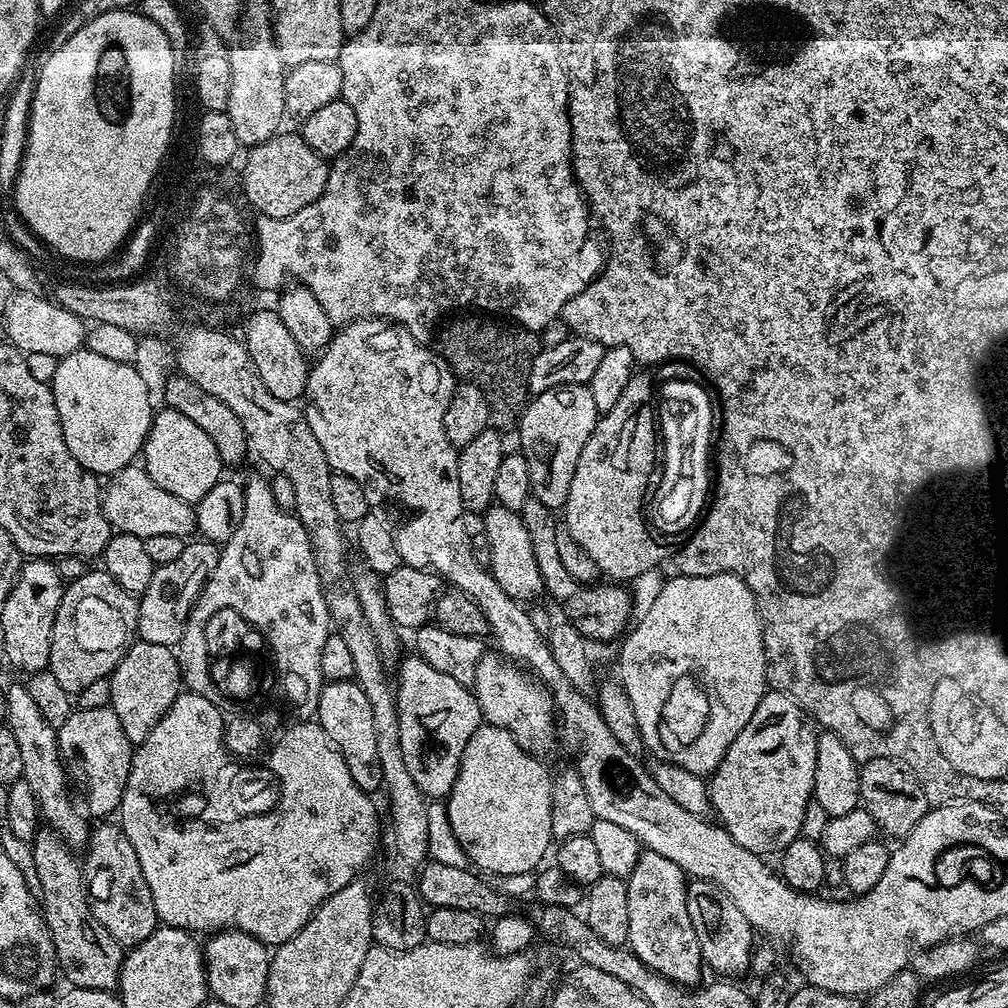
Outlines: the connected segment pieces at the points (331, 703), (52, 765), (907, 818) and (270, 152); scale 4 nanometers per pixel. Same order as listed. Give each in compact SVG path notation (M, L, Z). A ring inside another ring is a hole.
M333 680L325 683L320 695L320 701L318 702L315 719L318 721L320 729L328 735L328 740L332 746L337 748L342 754L342 758L350 770L350 778L354 778L354 782L358 782L358 786L363 792L369 794L375 793L375 788L379 789L382 783L377 753L377 740L374 739L373 731L374 710L370 710L370 701L366 698L363 690L360 689L359 684L352 680Z
M23 683L7 685L6 691L8 694L6 726L14 734L22 753L24 771L22 779L36 795L36 802L41 809L56 808L64 800L64 768L66 769L56 741L57 729L53 728L50 722L46 722L46 718L42 718L42 713L39 712L37 704L31 700L27 687Z
M874 758L863 761L860 770L860 803L876 820L877 829L888 836L903 838L918 826L930 807L916 775L901 760Z
M282 134L253 145L244 168L240 170L245 201L256 208L259 215L281 220L313 204L325 190L329 165L305 142L301 135Z

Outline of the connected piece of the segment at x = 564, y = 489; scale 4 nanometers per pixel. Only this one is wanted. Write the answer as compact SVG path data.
M582 384L551 388L549 392L533 395L529 399L520 416L518 448L526 458L526 466L530 466L532 496L542 502L542 506L563 509L570 494L570 478L574 478L578 458L582 458L582 446L586 446L586 438L590 438L597 419L594 394Z

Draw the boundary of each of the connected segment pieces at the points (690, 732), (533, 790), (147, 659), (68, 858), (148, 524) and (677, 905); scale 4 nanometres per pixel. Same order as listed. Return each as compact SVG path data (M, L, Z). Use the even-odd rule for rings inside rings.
M719 572L713 576L682 576L673 575L674 578L665 579L662 594L639 617L636 629L629 631L623 637L624 645L620 648L620 674L618 680L623 684L626 694L630 698L630 706L634 706L634 718L638 718L638 730L644 739L644 747L649 753L653 752L661 761L676 764L682 770L688 770L702 777L716 771L726 750L730 750L730 742L750 722L750 714L758 710L758 702L764 696L768 684L768 659L764 653L764 630L760 626L760 611L756 608L756 600L752 591L744 584L739 576L730 572Z
M485 723L470 738L446 807L454 838L481 873L509 876L530 872L539 869L540 859L547 852L549 855L554 840L550 826L553 777L540 764L504 728Z
M141 639L128 647L122 662L118 662L110 677L110 706L114 714L118 714L118 722L133 746L150 738L150 730L162 722L166 710L174 706L181 691L180 667L173 649L154 646L154 642Z
M41 827L30 847L34 854L34 866L38 870L38 882L40 883L38 907L52 935L59 975L65 976L69 980L67 983L73 988L112 992L119 985L120 971L124 965L126 952L122 945L112 937L110 930L106 930L106 926L102 926L102 922L98 922L98 918L94 918L92 905L88 899L86 876L81 865L77 860L75 862L71 849L51 827Z
M133 462L127 468L107 477L102 488L104 513L108 523L116 532L134 534L138 538L154 538L154 534L174 534L191 537L196 532L196 509L182 498L174 498L139 463Z
M644 850L626 883L626 911L630 914L627 947L645 967L662 978L683 986L699 985L702 961L698 938L686 911L689 881L684 871L674 866L670 858Z

